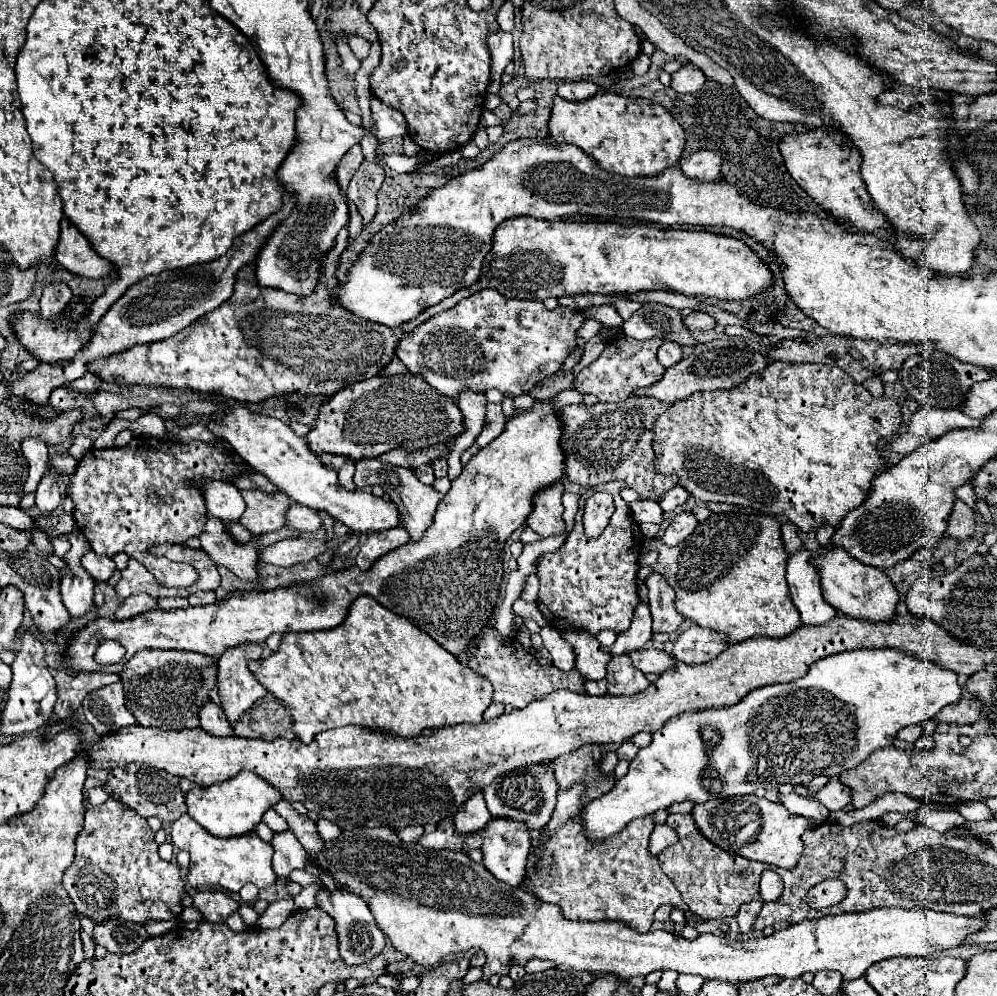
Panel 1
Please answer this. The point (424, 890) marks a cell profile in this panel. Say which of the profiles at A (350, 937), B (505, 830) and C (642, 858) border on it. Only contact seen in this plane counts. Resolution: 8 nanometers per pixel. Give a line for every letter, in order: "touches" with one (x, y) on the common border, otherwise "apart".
A: touches (367, 905)
B: touches (500, 879)
C: touches (582, 919)

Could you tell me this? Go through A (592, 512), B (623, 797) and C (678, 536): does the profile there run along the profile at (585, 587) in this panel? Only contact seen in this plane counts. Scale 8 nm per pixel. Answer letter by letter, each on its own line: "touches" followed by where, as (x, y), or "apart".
A: touches (609, 518)
B: apart
C: apart

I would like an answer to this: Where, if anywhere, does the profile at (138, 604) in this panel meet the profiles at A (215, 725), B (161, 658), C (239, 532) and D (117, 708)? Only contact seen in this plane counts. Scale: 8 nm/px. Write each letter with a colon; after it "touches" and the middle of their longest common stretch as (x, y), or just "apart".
A: apart
B: apart
C: apart
D: apart

